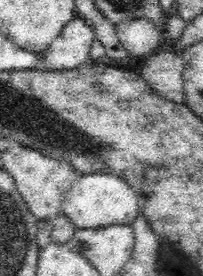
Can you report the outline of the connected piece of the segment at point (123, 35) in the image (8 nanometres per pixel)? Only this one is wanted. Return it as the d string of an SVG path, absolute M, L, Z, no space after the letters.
M132 17L119 22L116 35L124 48L136 57L149 56L157 52L164 41L162 30L148 18Z

